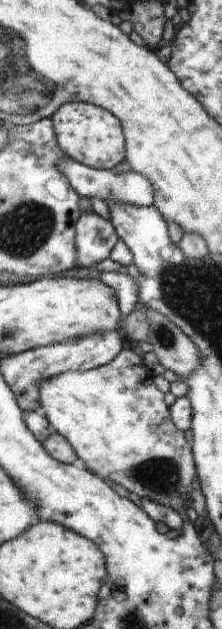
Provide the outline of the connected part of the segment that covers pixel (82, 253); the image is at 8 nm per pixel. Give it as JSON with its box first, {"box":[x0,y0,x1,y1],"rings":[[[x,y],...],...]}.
{"box":[76,210,118,267],"rings":[[[93,210],[80,212],[76,223],[77,267],[91,267],[109,258],[118,235],[112,223]]]}

